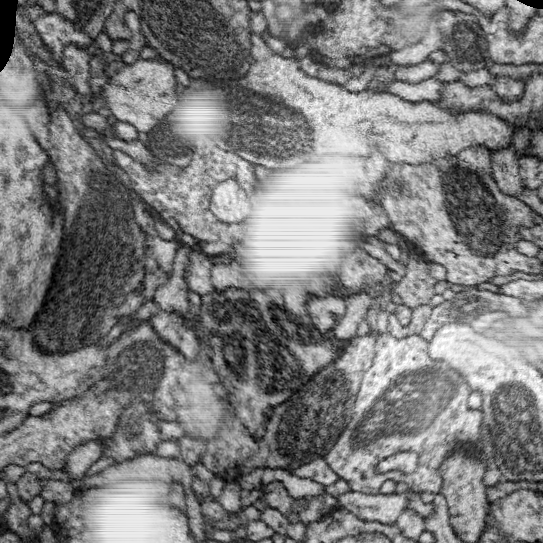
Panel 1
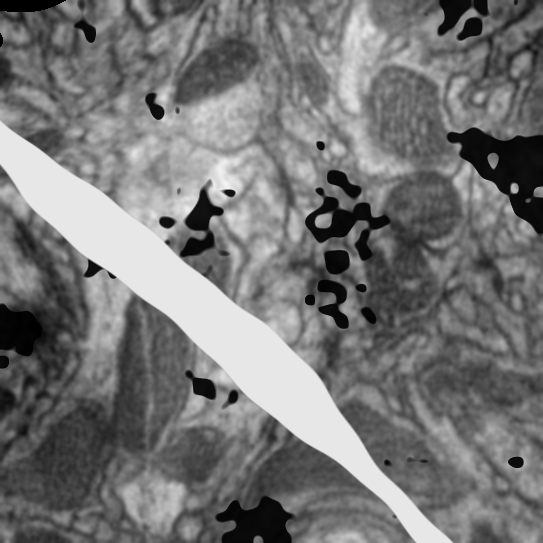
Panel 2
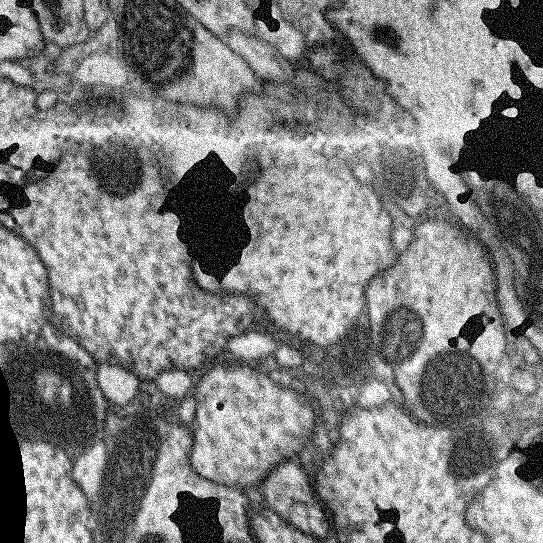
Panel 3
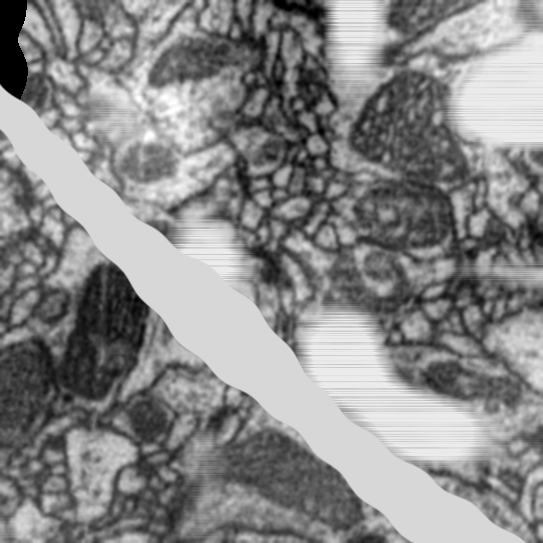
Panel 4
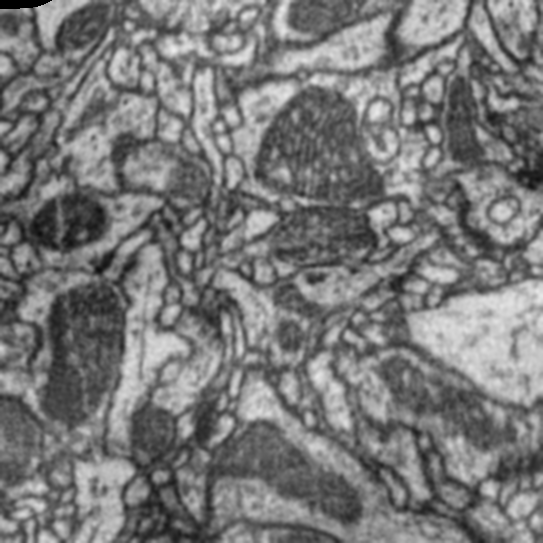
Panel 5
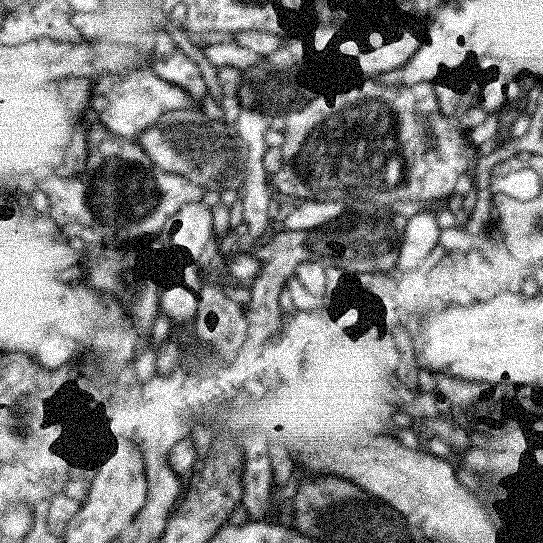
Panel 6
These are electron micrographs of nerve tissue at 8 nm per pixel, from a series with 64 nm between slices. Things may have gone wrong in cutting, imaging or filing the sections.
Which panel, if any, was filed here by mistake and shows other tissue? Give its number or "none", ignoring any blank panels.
3

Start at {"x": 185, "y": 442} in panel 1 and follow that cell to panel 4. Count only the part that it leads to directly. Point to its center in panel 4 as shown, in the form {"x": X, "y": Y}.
{"x": 453, "y": 324}

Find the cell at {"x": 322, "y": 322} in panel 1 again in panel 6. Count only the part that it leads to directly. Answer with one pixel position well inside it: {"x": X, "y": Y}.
{"x": 312, "y": 275}

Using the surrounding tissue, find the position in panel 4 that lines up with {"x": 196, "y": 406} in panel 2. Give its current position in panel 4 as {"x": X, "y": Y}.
{"x": 144, "y": 372}

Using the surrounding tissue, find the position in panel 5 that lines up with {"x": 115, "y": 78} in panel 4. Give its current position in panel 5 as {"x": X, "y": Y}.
{"x": 31, "y": 145}

